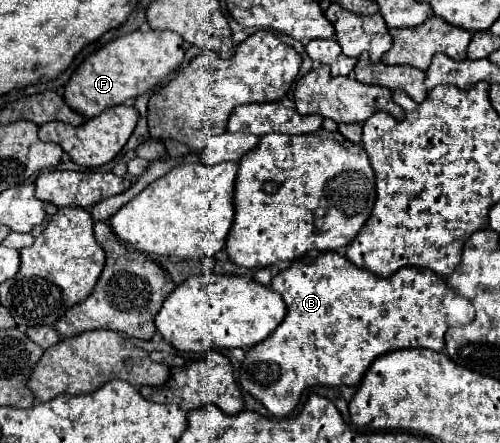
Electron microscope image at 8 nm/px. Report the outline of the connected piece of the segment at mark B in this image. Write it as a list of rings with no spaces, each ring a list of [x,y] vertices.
[[[321,253],[315,259],[301,257],[293,261],[287,269],[273,277],[271,289],[277,291],[287,305],[285,321],[281,321],[281,325],[265,341],[245,353],[239,369],[239,383],[275,417],[287,417],[297,407],[299,397],[307,387],[341,387],[345,383],[357,387],[369,365],[383,353],[411,347],[443,351],[449,325],[465,325],[475,317],[473,305],[449,289],[445,279],[433,271],[409,267],[383,279],[355,267],[339,253]]]

